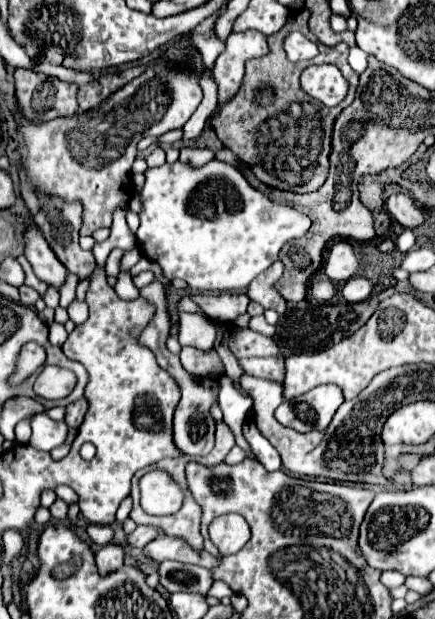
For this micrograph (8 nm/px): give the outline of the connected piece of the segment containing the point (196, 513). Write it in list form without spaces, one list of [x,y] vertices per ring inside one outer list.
[[[146,470],[136,472],[131,480],[131,493],[133,498],[133,510],[131,510],[131,518],[137,524],[149,524],[159,528],[163,534],[173,536],[173,538],[181,538],[185,540],[193,550],[203,550],[203,538],[199,534],[199,522],[201,522],[201,508],[195,502],[189,492],[185,492],[183,506],[179,508],[179,512],[169,514],[169,516],[151,516],[147,514],[140,504],[139,480]]]

